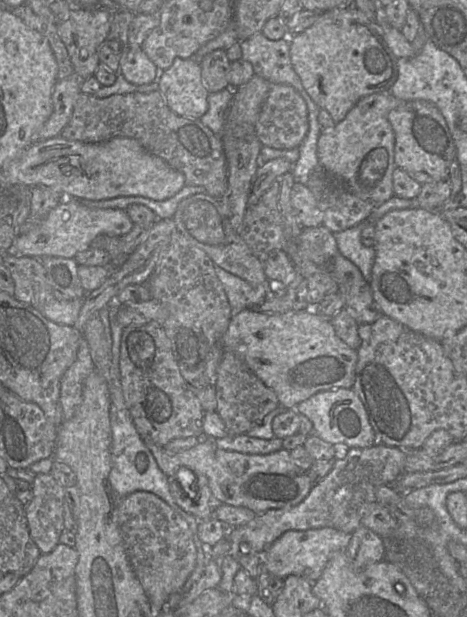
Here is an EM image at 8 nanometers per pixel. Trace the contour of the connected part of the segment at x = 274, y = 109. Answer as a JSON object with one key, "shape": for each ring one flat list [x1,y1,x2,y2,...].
{"shape":[[287,84,273,85,256,121,256,136,263,146,293,149,300,146,309,129,308,109,299,92]]}

